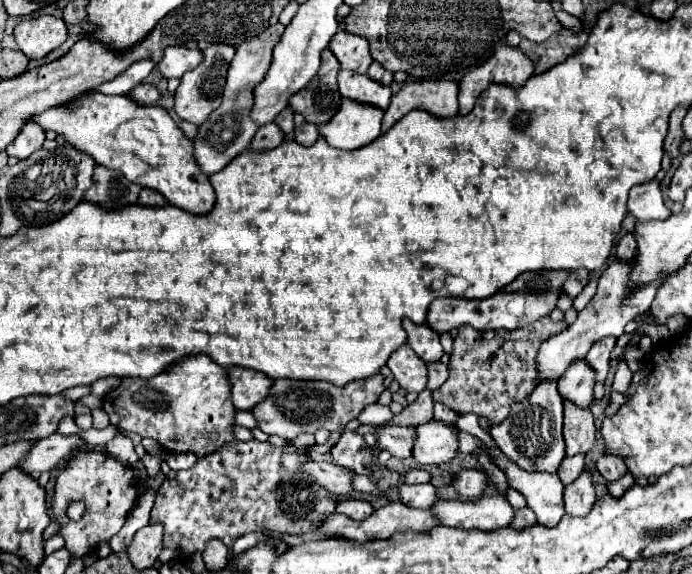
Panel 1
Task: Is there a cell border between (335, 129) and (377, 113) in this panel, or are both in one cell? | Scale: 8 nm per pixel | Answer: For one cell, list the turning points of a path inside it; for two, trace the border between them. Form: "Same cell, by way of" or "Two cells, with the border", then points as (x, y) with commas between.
Same cell, by way of (352, 133)

